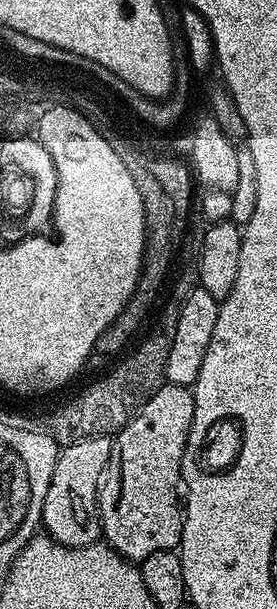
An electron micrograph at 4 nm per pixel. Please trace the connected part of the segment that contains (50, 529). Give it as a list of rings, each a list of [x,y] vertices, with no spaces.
[[[113,437],[83,439],[83,443],[64,446],[57,454],[55,471],[43,499],[41,525],[44,532],[57,541],[74,549],[84,545],[96,545],[102,536],[97,512],[97,495],[101,491],[101,479],[113,453]]]

